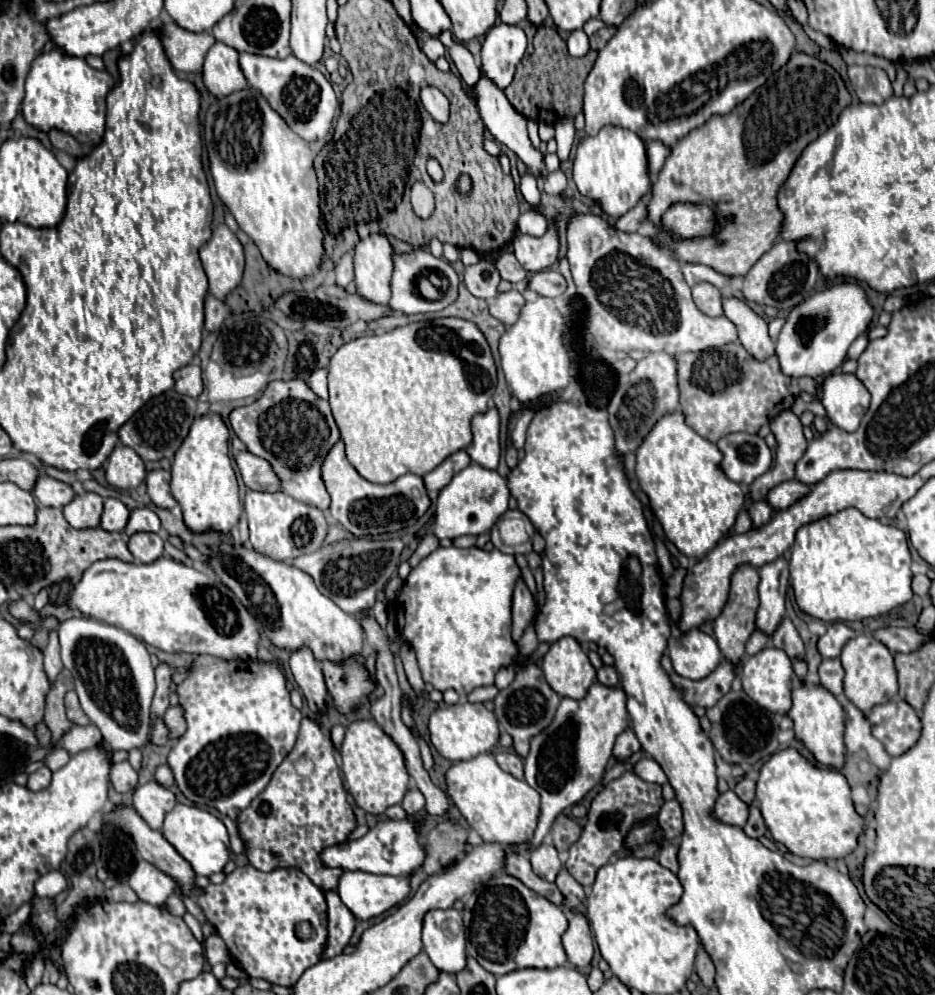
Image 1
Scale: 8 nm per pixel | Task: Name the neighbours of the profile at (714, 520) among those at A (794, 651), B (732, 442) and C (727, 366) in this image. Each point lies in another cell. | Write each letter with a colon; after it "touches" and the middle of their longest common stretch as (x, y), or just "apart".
A: apart
B: touches (723, 471)
C: touches (695, 430)

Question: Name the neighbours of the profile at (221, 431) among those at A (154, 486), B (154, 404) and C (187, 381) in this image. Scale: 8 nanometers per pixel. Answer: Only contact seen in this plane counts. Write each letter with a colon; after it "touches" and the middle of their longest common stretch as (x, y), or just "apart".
A: touches (169, 486)
B: touches (184, 438)
C: apart

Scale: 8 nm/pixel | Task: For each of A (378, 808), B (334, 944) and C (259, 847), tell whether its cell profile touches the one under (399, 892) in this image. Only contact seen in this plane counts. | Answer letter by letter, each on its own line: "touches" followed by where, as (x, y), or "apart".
A: apart
B: touches (345, 905)
C: touches (337, 880)

